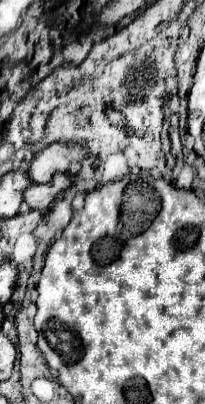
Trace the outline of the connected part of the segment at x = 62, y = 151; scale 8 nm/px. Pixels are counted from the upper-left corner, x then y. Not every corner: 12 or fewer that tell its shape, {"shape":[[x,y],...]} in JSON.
{"shape":[[49,144],[35,154],[27,172],[35,184],[81,162],[83,144]]}

